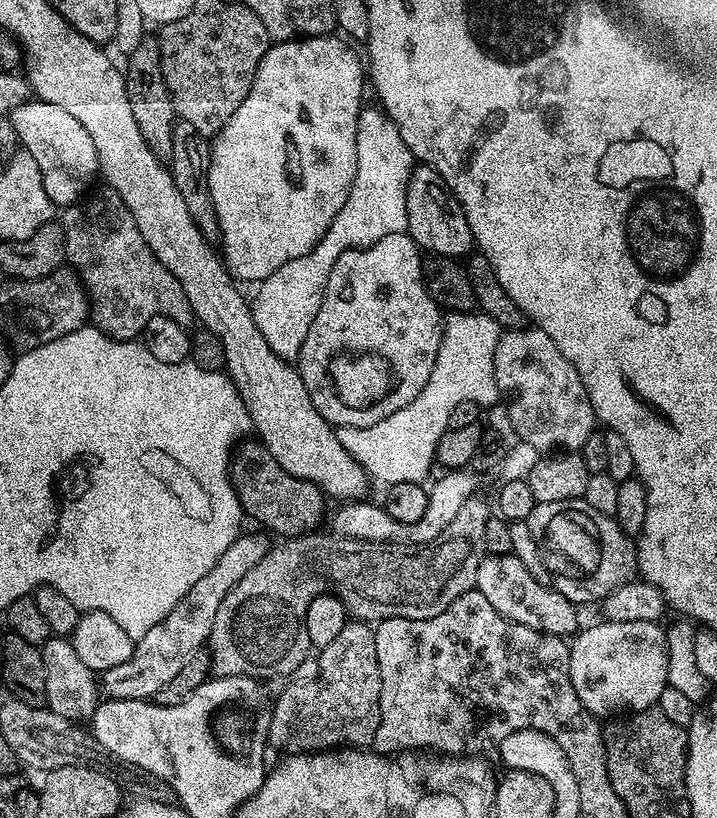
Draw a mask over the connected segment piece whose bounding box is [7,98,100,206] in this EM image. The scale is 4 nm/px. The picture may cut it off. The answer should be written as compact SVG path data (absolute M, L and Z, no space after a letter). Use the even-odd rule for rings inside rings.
M39 98L27 100L13 112L7 113L7 117L12 123L12 129L16 131L19 147L30 158L34 158L42 174L42 186L53 205L77 203L89 191L88 183L97 179L100 171L98 150L94 150L94 142L86 126L82 126L82 122L78 122L78 118L74 118L67 110L61 110Z

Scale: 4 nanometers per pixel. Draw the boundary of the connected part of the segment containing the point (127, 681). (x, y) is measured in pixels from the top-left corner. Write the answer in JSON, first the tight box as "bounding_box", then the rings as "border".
{"bounding_box":[98,531,269,701],"border":[[[245,531],[234,542],[230,542],[230,546],[226,546],[226,554],[222,554],[222,558],[214,562],[211,570],[198,578],[194,586],[190,586],[178,606],[174,606],[174,610],[170,610],[170,614],[166,614],[162,622],[150,626],[146,634],[139,636],[131,658],[122,662],[122,666],[103,672],[98,684],[105,697],[113,700],[151,701],[158,690],[162,690],[162,686],[167,686],[178,675],[178,670],[182,670],[184,663],[207,645],[218,606],[222,606],[226,594],[230,594],[230,590],[234,590],[234,586],[238,586],[238,582],[242,582],[242,578],[250,574],[250,570],[254,570],[254,566],[262,562],[262,558],[268,553],[269,537],[263,531],[255,531]]]}

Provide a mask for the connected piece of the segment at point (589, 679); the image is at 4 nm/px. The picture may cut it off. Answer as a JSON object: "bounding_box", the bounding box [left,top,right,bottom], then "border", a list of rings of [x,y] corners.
{"bounding_box":[570,622,668,718],"border":[[[657,622],[599,623],[581,627],[570,640],[570,682],[582,706],[597,718],[657,707],[659,695],[668,686],[664,628]]]}

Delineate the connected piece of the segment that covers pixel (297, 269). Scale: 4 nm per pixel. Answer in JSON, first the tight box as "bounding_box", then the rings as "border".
{"bounding_box":[251,107,414,362],"border":[[[361,107],[356,135],[358,166],[350,194],[338,218],[322,234],[322,238],[302,258],[278,266],[274,274],[259,281],[256,297],[251,297],[252,317],[270,350],[289,362],[299,361],[302,342],[310,330],[310,322],[318,318],[326,282],[334,262],[348,248],[369,248],[386,234],[398,234],[408,227],[406,218],[406,186],[414,167],[412,152],[402,142],[398,126],[379,107]]]}

